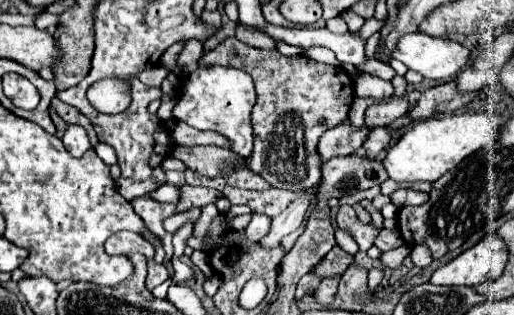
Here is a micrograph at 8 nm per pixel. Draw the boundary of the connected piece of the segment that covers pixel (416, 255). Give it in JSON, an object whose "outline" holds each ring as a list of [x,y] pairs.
{"outline":[[[423,245],[413,247],[413,249],[411,249],[411,253],[409,253],[409,257],[411,257],[413,265],[415,265],[415,267],[419,267],[419,269],[429,267],[429,265],[431,265],[431,261],[433,261],[433,259],[431,259],[429,249],[427,249],[427,247],[423,247]]]}

